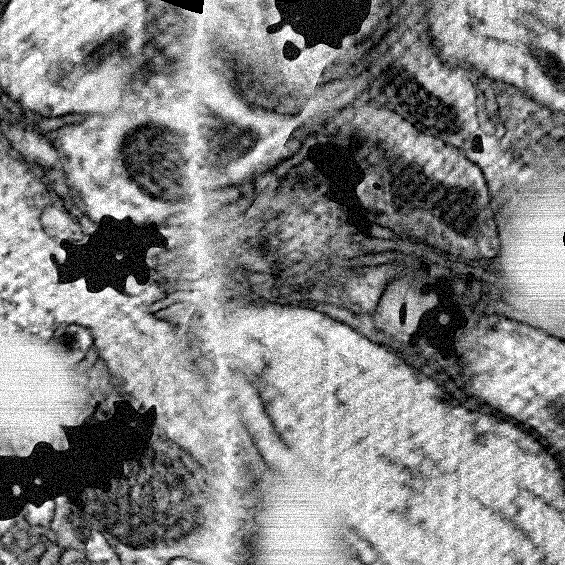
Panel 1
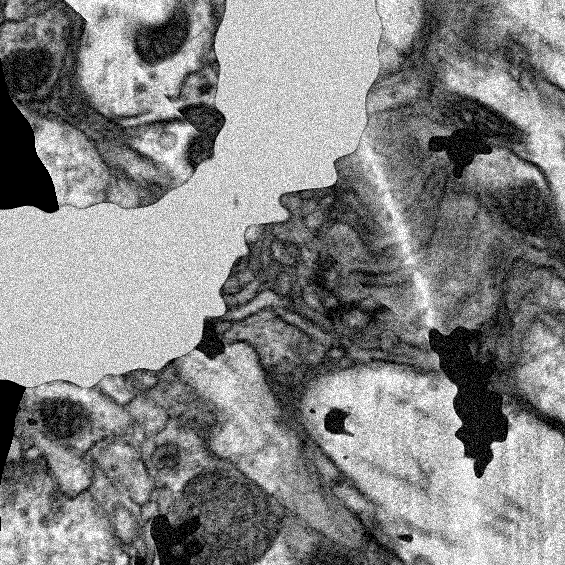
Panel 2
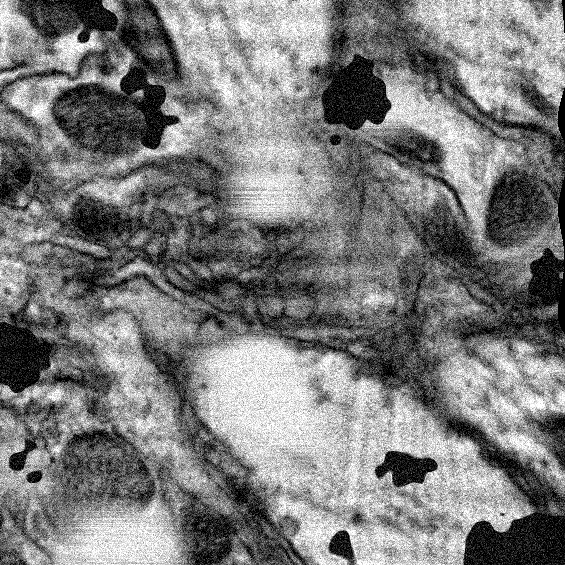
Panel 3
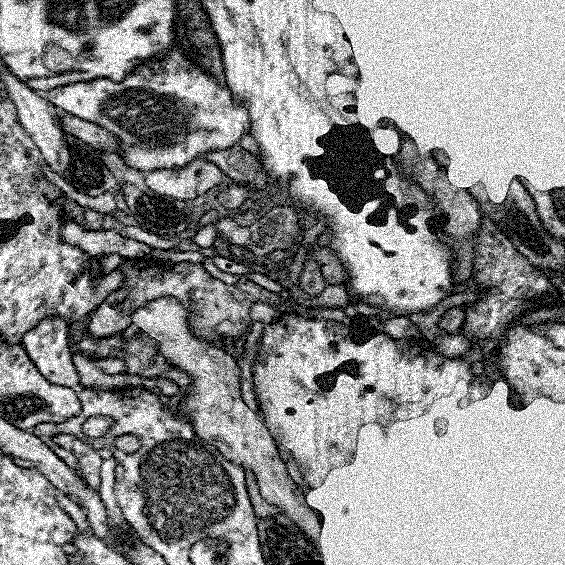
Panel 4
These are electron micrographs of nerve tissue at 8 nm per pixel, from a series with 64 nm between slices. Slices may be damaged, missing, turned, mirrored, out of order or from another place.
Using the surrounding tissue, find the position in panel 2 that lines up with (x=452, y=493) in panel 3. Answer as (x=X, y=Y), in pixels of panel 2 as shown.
(x=560, y=502)

